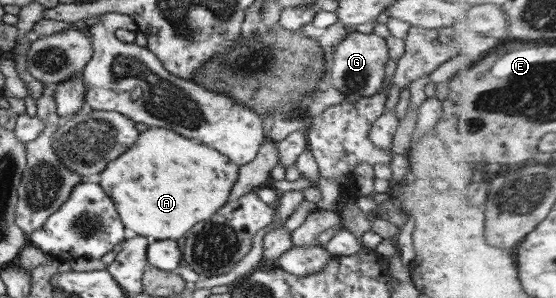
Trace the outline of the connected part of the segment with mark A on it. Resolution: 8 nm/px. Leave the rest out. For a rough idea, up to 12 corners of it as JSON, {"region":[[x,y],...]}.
{"region":[[148,127],[99,173],[124,227],[180,241],[239,165]]}

